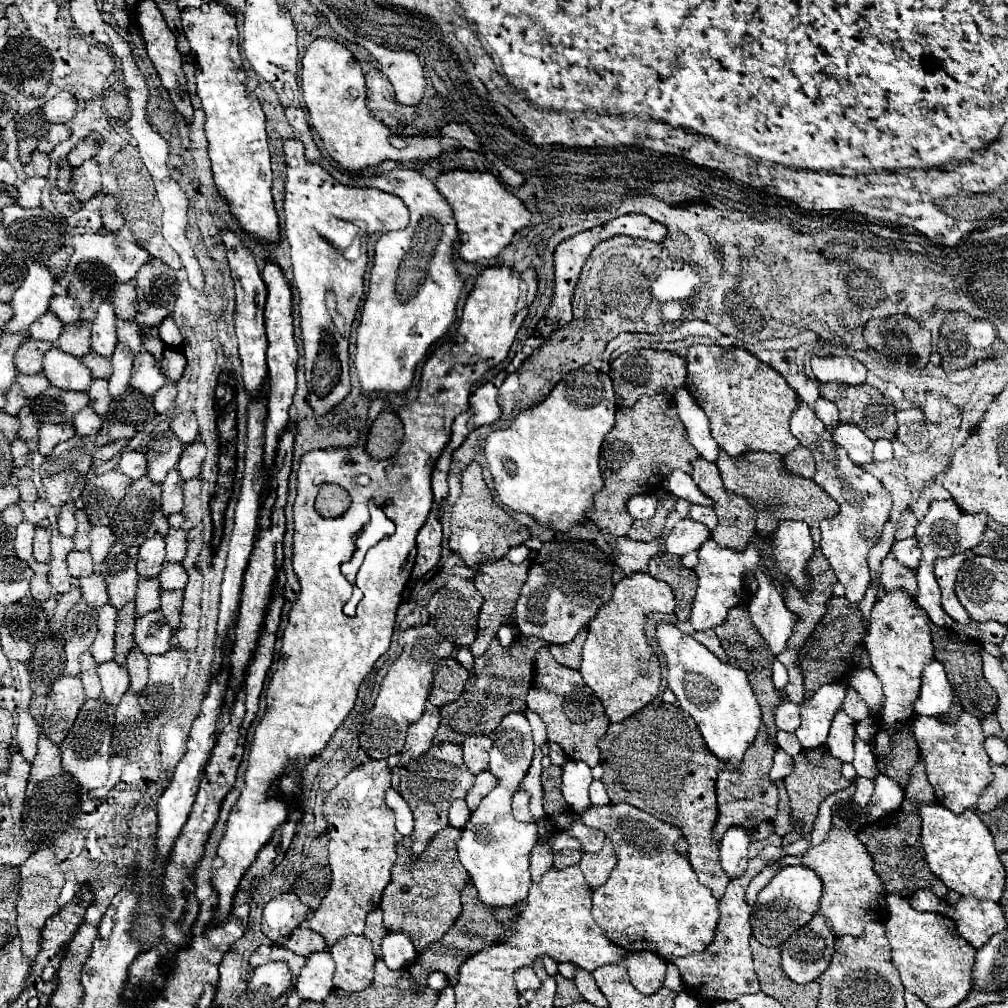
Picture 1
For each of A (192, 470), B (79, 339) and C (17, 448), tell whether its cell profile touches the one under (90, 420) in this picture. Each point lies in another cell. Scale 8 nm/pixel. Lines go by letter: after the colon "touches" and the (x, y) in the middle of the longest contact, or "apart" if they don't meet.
A: apart
B: apart
C: apart

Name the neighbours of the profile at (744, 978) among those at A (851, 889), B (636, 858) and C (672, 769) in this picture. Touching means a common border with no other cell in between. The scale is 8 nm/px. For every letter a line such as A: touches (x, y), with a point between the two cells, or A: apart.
A: touches (753, 877)
B: touches (708, 944)
C: touches (724, 890)

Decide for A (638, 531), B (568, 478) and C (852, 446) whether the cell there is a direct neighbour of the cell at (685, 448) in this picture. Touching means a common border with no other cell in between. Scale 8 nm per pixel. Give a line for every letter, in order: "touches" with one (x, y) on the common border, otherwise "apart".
A: touches (629, 527)
B: touches (600, 472)
C: apart

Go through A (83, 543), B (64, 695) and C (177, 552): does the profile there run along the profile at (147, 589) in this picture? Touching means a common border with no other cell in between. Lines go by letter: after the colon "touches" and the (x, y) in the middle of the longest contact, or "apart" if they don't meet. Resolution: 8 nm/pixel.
A: apart
B: apart
C: apart

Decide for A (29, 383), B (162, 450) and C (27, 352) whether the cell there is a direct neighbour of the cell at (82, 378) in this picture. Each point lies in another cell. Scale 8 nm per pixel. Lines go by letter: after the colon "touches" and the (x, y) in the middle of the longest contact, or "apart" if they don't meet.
A: touches (46, 377)
B: apart
C: touches (43, 357)

